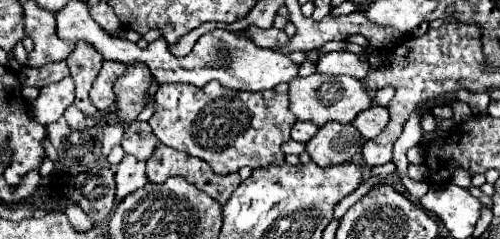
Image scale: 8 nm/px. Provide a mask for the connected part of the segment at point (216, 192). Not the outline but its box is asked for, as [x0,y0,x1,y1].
[146,143,240,205]

